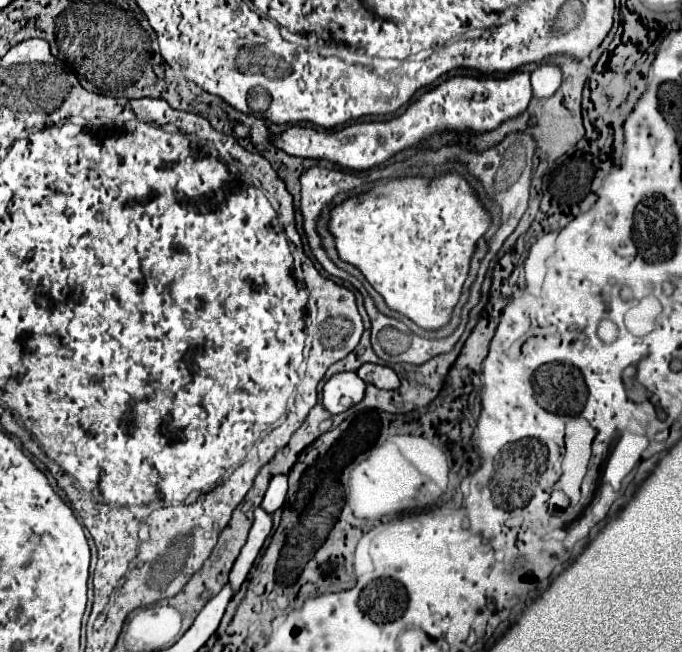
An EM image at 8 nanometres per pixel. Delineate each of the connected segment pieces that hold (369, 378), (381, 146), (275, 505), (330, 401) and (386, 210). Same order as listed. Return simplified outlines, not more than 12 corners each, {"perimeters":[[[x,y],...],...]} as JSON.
{"perimeters":[[[363,364],[357,374],[381,390],[399,388],[387,366]],[[529,72],[451,76],[385,122],[291,126],[279,150],[367,170],[441,130],[523,114]],[[287,476],[271,480],[261,508],[273,516],[285,504]],[[355,372],[323,386],[323,408],[341,414],[359,404],[365,382]],[[453,170],[331,210],[389,310],[449,324],[493,222]]]}

